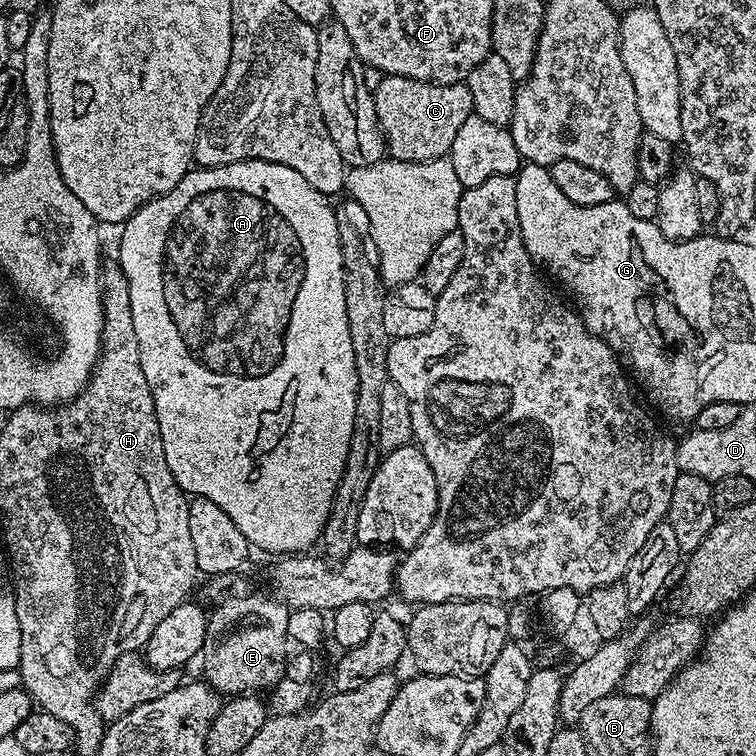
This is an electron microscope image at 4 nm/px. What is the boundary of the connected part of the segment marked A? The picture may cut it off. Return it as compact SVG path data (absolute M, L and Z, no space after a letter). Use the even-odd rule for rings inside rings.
M247 160L246 162L234 162L223 164L217 168L197 167L190 170L166 194L157 196L156 199L146 202L132 217L125 220L120 232L120 257L118 263L120 269L126 274L126 282L130 290L130 314L134 318L134 334L138 334L138 354L142 362L142 374L146 374L146 382L150 382L150 394L154 394L154 410L158 414L158 430L162 434L162 450L166 450L166 466L170 466L170 474L178 482L178 486L189 497L205 496L210 502L218 502L230 518L234 518L234 526L246 534L249 545L253 549L261 548L264 552L280 552L276 554L304 554L308 548L320 539L320 531L324 529L326 518L330 514L332 499L336 493L336 487L340 481L340 475L346 462L346 454L352 438L354 426L354 408L356 406L356 387L358 386L358 370L354 366L354 346L350 343L350 322L346 322L346 294L344 293L344 267L342 266L342 250L340 249L340 235L338 234L338 222L336 221L337 209L331 208L329 197L324 196L298 170L290 170L290 166L282 166L274 162L262 162L261 160Z

